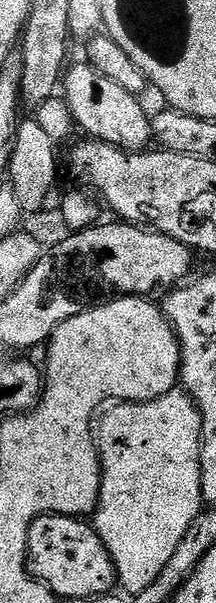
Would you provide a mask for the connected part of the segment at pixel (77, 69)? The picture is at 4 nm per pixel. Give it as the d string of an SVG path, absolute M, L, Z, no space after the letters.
M87 62L74 64L62 77L62 96L75 127L79 131L81 128L91 139L100 140L103 144L120 148L124 152L145 151L154 140L152 122L149 113L144 113L137 96L122 90L118 82L110 82L106 74L97 72L91 64Z

